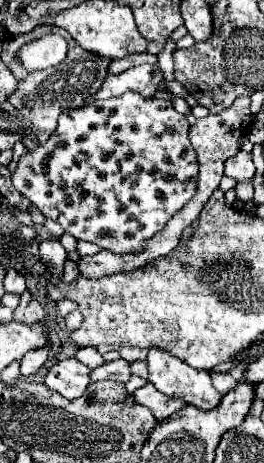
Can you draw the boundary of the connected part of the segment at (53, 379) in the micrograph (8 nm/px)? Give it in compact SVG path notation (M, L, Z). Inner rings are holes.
M77 359L57 361L45 375L45 385L67 399L77 399L89 385L89 371Z

